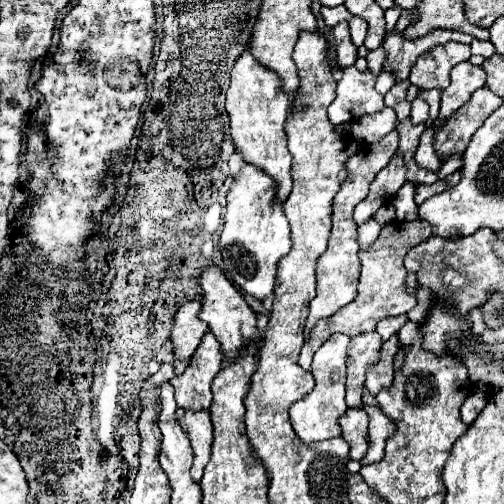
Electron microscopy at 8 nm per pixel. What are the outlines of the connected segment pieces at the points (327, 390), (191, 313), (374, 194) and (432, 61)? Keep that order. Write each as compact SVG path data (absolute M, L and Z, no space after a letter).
M334 334L328 342L324 342L312 362L312 376L316 380L316 386L310 394L306 394L302 400L292 404L290 408L290 420L298 434L298 438L304 444L312 444L314 440L326 440L336 438L342 434L338 418L346 412L348 404L344 400L344 382L346 382L346 350L350 344L350 336Z
M200 300L184 302L174 314L174 328L170 334L170 342L174 344L174 374L186 370L200 338L208 332L208 324L198 318L200 306Z
M395 155L390 164L376 176L376 180L370 186L370 194L366 200L362 200L354 210L356 224L362 224L374 216L374 212L388 204L392 196L400 190L400 186L406 182L406 167L402 155Z
M458 42L438 44L436 48L424 52L420 60L416 60L416 64L412 66L410 82L420 90L430 90L430 88L444 90L450 84L450 70L468 58L470 58L468 44L458 44Z

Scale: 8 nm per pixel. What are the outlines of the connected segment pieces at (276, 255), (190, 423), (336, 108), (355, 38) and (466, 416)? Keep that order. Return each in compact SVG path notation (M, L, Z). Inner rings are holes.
M244 164L226 194L226 222L220 236L220 250L228 278L246 294L264 300L274 290L276 264L290 250L290 226L278 202L276 182L260 168Z
M178 408L176 418L178 418L180 426L184 428L184 432L190 436L190 442L192 442L192 448L194 448L194 464L192 464L190 474L192 474L194 482L200 482L204 468L210 460L210 454L212 454L214 432L212 432L210 414L208 414L208 410L188 412L184 408Z
M348 66L344 68L344 74L342 74L342 80L338 82L338 96L336 100L330 104L328 108L328 116L330 116L330 122L332 124L346 124L346 122L352 122L352 120L358 120L360 116L364 114L376 114L380 110L384 110L384 96L380 92L376 92L374 88L374 74L364 70L360 72L356 66Z
M354 16L354 18L350 20L350 34L352 34L352 42L354 42L356 46L362 46L362 44L364 44L366 30L368 30L366 20L362 20L362 18L358 18L358 16Z
M476 390L474 394L470 394L468 400L466 400L466 402L462 404L462 408L460 408L464 424L470 426L470 424L478 418L478 414L480 414L482 408L486 406L486 402L488 402L488 396L486 396L484 390Z

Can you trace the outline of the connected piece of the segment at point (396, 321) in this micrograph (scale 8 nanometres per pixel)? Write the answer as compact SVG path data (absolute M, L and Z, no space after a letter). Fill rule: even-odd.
M384 318L384 320L380 320L380 324L376 326L376 332L378 332L380 338L386 342L390 336L394 336L394 334L402 328L404 322L408 322L408 318Z

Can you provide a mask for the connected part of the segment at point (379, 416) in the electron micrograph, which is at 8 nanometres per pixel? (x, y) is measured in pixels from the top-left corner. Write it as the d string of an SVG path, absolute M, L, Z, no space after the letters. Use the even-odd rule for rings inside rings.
M362 404L362 408L366 410L366 414L370 418L368 434L370 434L372 442L370 442L368 454L362 458L362 466L368 466L368 464L374 464L374 462L380 462L384 458L386 440L394 434L394 422L388 416L384 416L378 406Z

